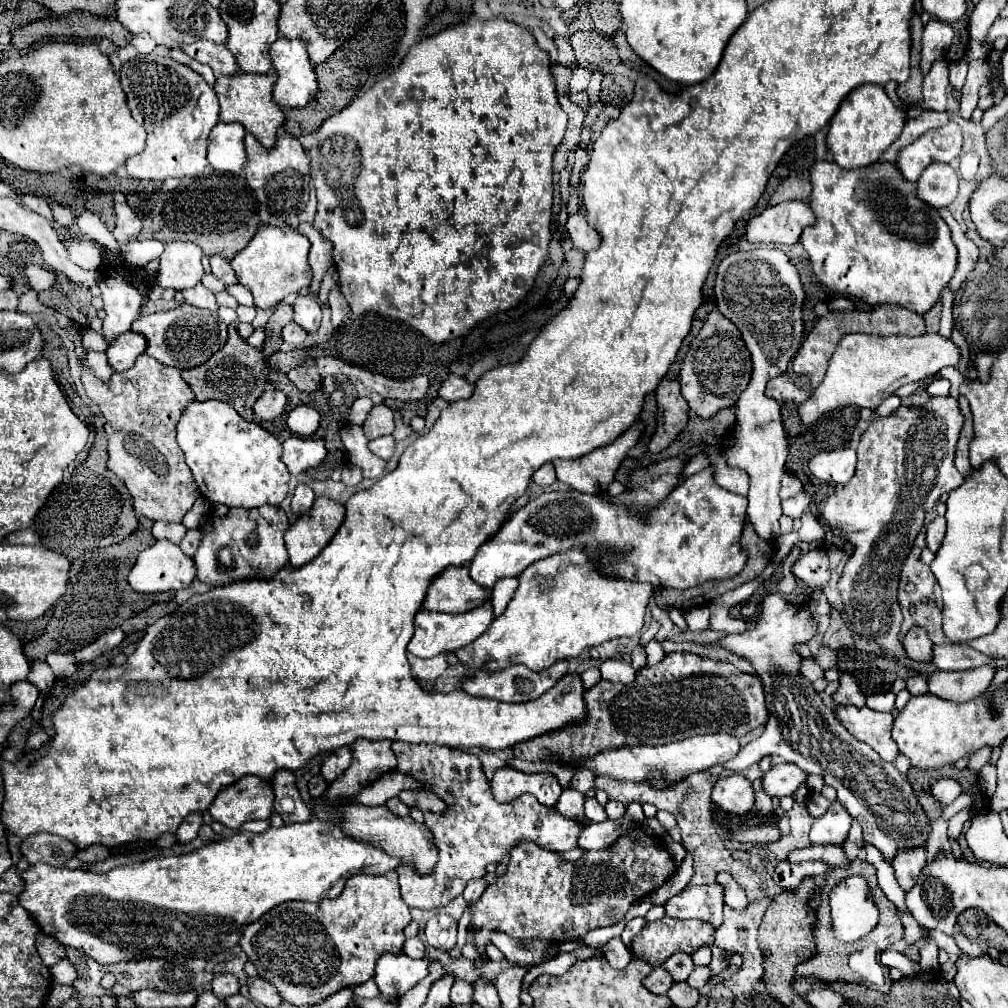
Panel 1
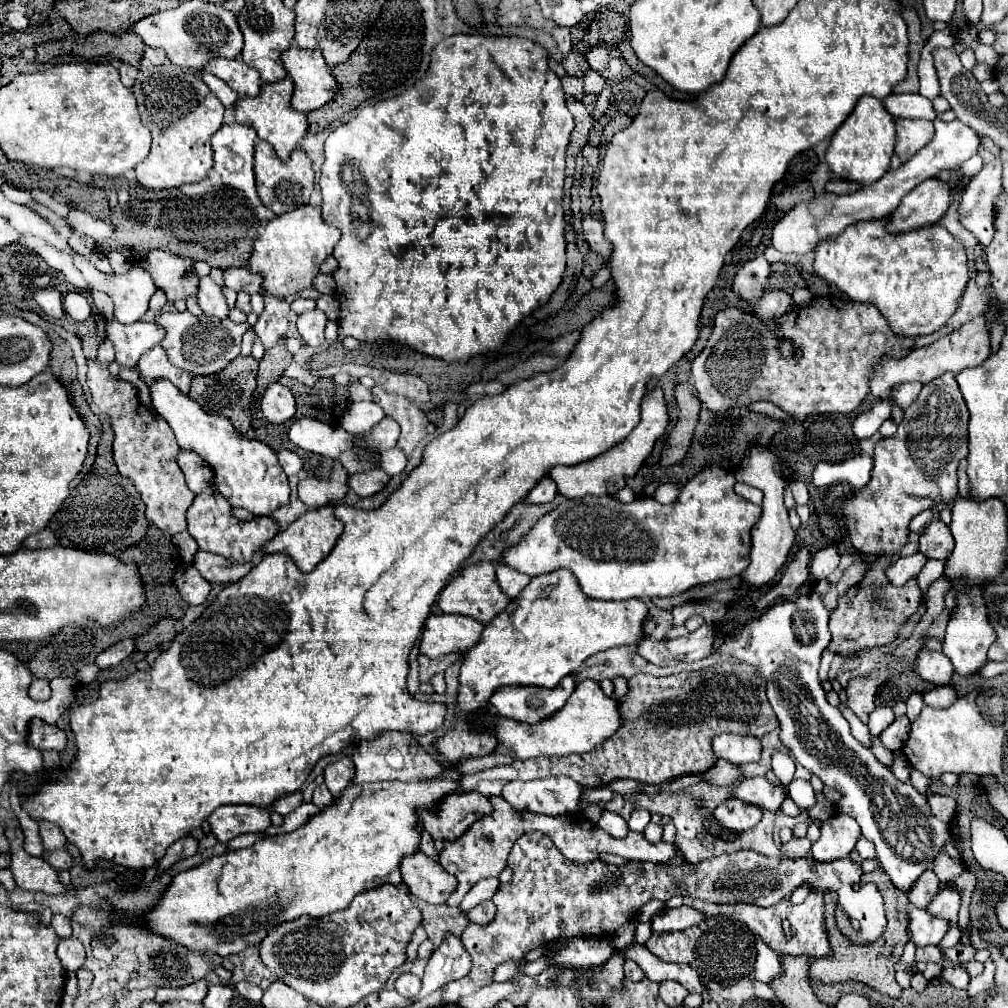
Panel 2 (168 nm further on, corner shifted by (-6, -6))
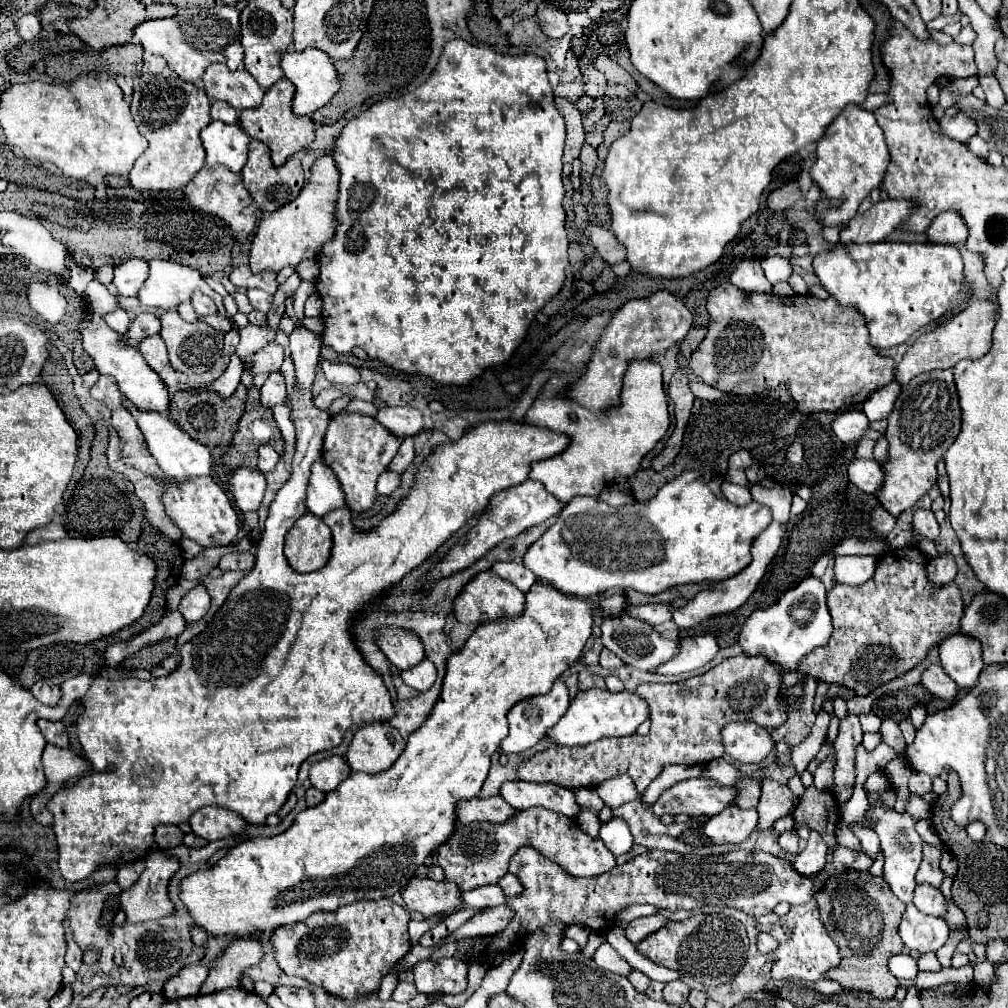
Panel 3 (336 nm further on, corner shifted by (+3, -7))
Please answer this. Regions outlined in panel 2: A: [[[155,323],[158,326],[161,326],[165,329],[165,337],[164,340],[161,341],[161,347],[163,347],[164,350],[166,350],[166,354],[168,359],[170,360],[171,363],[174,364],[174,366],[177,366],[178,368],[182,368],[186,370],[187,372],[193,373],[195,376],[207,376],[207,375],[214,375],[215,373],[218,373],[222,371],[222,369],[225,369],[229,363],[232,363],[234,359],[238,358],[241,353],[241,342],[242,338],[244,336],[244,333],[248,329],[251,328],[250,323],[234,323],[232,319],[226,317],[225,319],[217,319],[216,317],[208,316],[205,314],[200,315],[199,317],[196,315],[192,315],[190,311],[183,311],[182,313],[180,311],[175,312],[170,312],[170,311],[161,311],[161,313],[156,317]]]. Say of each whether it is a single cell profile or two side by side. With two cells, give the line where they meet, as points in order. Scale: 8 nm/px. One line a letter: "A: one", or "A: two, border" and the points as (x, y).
A: one

